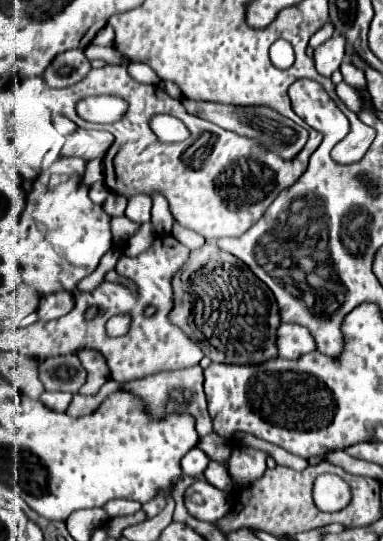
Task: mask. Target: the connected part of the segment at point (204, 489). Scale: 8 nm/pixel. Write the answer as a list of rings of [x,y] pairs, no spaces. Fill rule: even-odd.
[[[197,480],[185,492],[185,506],[197,520],[213,522],[229,510],[229,494],[211,486],[207,480]]]

